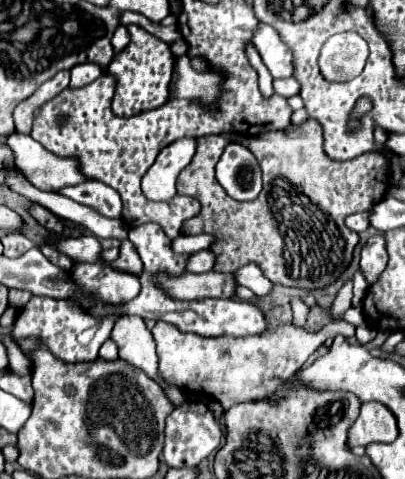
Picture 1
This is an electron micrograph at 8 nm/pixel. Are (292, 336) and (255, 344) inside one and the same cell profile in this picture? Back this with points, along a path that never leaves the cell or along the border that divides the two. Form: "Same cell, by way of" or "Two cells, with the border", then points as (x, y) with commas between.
Same cell, by way of (274, 339)

